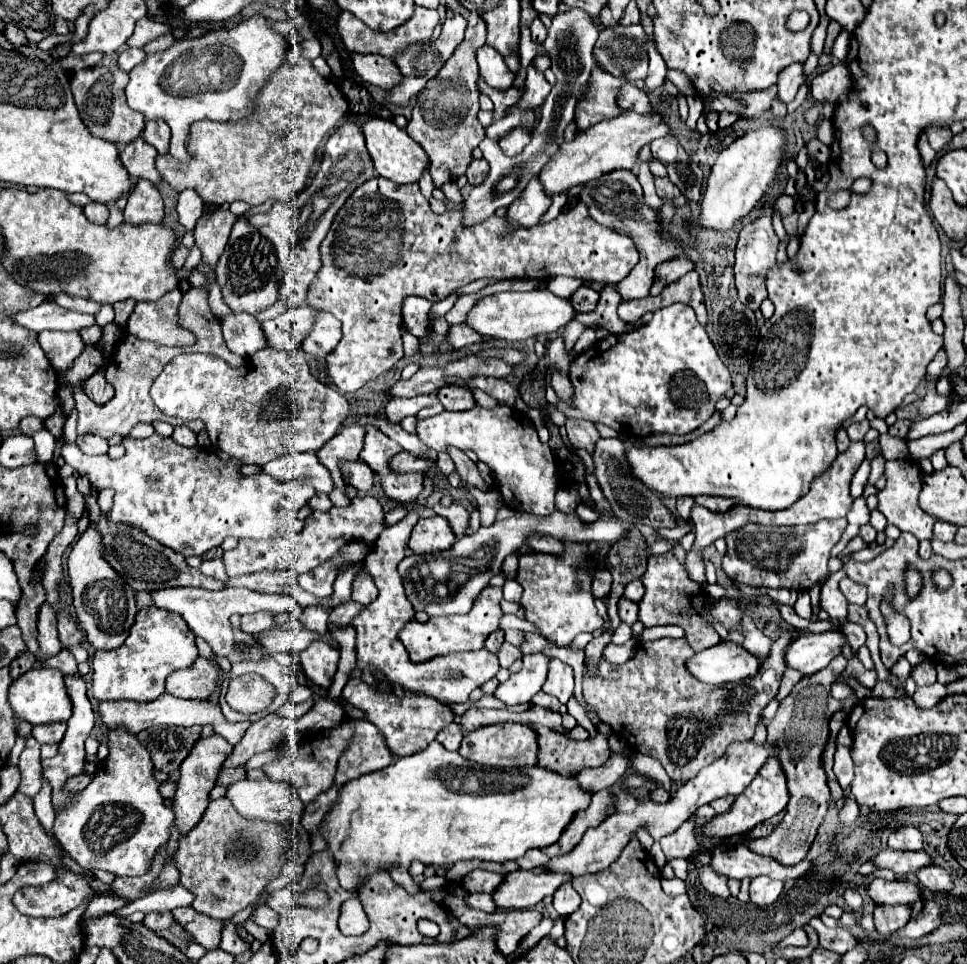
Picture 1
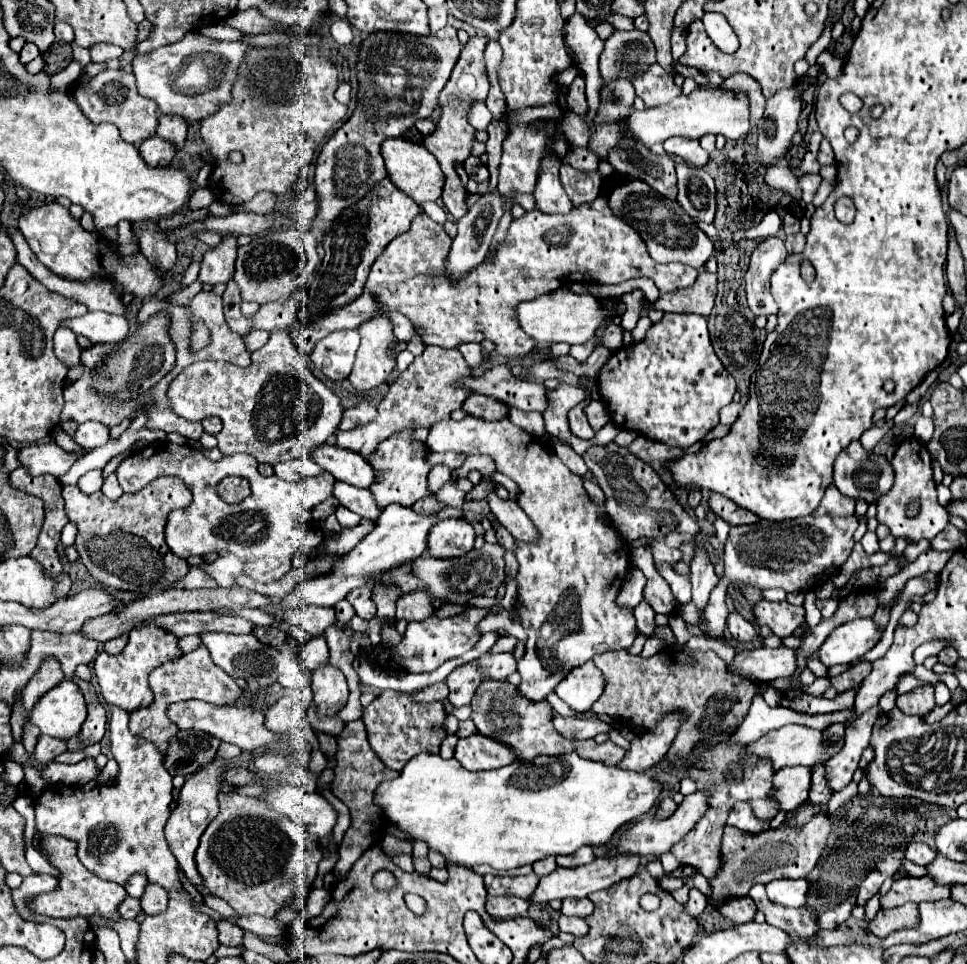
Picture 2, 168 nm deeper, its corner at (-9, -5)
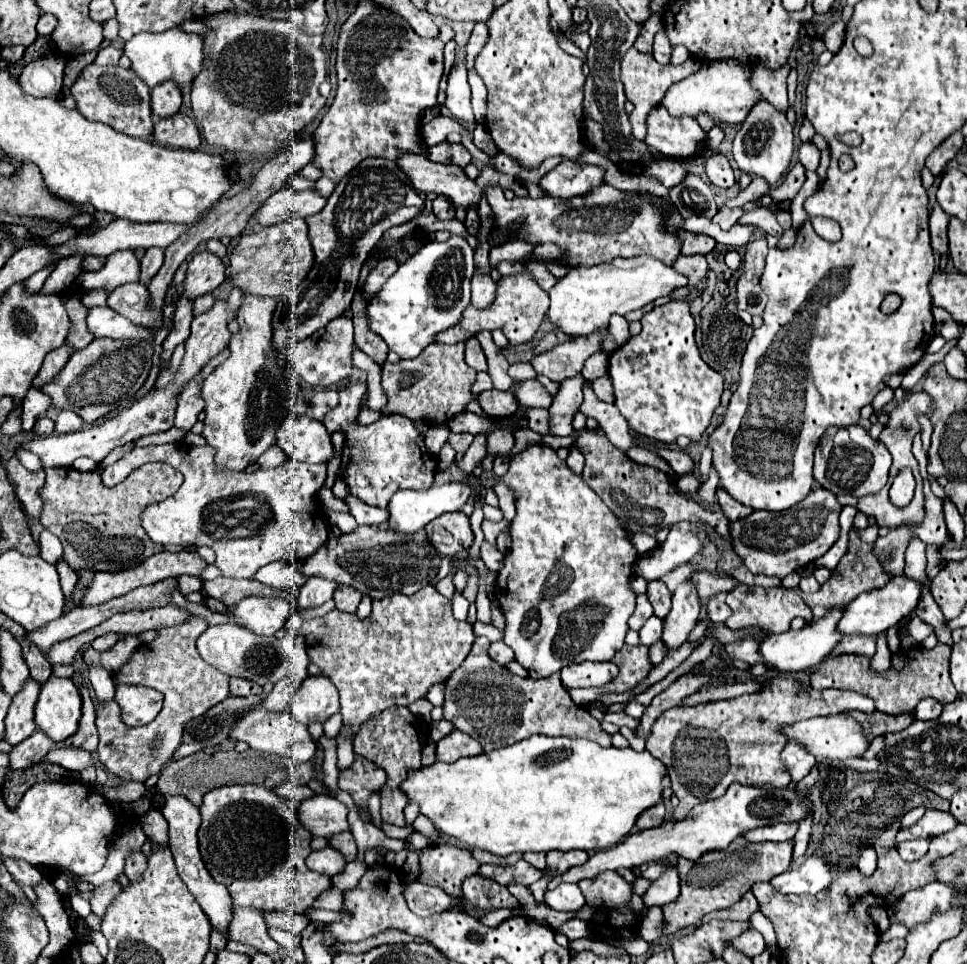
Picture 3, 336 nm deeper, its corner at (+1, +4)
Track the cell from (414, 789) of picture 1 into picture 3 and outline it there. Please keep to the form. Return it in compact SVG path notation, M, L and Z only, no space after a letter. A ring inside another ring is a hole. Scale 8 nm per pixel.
M533 735L533 737L527 737L511 747L503 747L503 749L497 749L497 751L491 751L491 753L481 753L481 755L475 755L475 757L465 757L465 759L459 759L457 763L433 763L431 767L421 767L417 771L409 771L409 777L407 781L401 785L403 791L407 793L409 801L411 803L419 803L421 807L421 813L425 817L429 817L435 825L435 829L455 841L459 841L461 845L469 847L469 849L475 849L475 847L481 847L481 849L487 849L495 855L511 855L511 853L527 853L527 851L551 851L551 849L557 849L557 851L573 851L573 849L583 849L583 851L605 851L613 845L617 845L625 835L629 835L629 831L633 829L637 817L645 811L645 809L651 809L653 805L657 805L661 801L661 793L663 793L663 777L667 775L667 767L663 761L655 759L649 751L633 751L631 747L625 747L625 749L617 749L617 747L607 747L603 749L599 743L593 743L589 739L583 739L583 737L549 737L549 735Z

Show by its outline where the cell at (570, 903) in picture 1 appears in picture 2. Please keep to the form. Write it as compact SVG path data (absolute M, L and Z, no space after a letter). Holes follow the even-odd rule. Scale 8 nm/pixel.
M571 898L563 900L561 912L565 916L575 916L575 918L587 918L593 912L593 902L589 898Z

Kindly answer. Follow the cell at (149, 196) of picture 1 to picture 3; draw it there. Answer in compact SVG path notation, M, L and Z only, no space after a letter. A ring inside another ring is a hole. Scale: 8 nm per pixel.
M149 249L145 253L145 257L141 259L141 277L139 277L139 283L141 285L149 285L149 281L157 275L161 265L163 265L163 249Z

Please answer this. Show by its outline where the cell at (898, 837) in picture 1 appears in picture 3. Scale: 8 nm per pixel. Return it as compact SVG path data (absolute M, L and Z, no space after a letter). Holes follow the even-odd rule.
M921 839L921 841L905 841L905 843L899 843L897 845L899 849L899 855L901 859L905 861L915 861L915 859L921 859L927 851L927 841Z

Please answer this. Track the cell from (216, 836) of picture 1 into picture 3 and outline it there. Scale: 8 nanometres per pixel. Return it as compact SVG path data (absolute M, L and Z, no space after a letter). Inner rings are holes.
M261 785L217 787L205 795L199 809L199 851L211 877L229 889L235 907L305 913L333 885L329 875L313 873L305 865L313 835L299 823L297 807L299 801L279 797Z

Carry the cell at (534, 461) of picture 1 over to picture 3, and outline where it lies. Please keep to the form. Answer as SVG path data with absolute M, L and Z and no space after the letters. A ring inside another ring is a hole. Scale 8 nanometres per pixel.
M531 445L523 453L515 455L511 459L511 467L509 467L507 475L503 477L503 481L515 491L515 505L517 505L517 515L511 521L511 527L509 527L509 533L511 533L513 543L511 543L509 553L505 555L505 563L499 569L497 581L495 581L495 597L497 597L499 605L501 605L501 611L503 611L505 621L507 621L507 625L505 625L505 639L503 641L515 651L515 661L519 661L529 671L529 677L531 679L541 679L545 675L557 673L563 667L569 667L573 663L583 663L583 661L611 661L613 655L625 643L625 635L629 631L627 619L635 611L635 597L637 595L631 589L631 575L633 575L633 563L637 561L639 553L633 547L633 543L629 541L631 535L621 527L619 519L599 499L599 495L593 489L589 489L589 485L579 475L575 475L565 465L565 461L561 461L557 457L557 453L551 447L547 447L547 445Z

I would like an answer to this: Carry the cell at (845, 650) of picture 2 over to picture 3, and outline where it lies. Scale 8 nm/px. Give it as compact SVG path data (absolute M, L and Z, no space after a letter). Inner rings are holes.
M907 575L891 577L885 587L865 591L865 593L861 593L857 599L853 599L853 603L849 603L849 609L847 609L845 615L841 617L839 629L841 629L845 635L851 635L851 633L873 635L873 633L887 631L889 627L897 625L903 617L911 615L913 609L915 609L917 603L919 603L919 599L921 599L921 583L919 583L919 581L915 581L915 579L907 577Z

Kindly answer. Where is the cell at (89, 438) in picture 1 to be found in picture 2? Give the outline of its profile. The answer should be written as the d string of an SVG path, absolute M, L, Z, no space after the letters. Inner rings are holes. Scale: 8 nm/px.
M85 422L85 424L79 424L73 440L83 450L97 450L97 448L107 444L109 430L103 428L103 424L99 424L99 422Z

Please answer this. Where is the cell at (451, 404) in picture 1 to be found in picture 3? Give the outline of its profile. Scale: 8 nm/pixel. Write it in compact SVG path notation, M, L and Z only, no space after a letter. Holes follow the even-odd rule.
M485 391L481 393L479 397L479 405L481 409L485 411L485 415L489 417L499 417L499 419L505 419L505 417L513 417L519 409L519 403L513 395L513 391Z

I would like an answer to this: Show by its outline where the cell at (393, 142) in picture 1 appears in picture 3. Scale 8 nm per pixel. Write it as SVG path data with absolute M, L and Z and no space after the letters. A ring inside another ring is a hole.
M401 155L397 165L409 173L409 179L417 191L445 195L453 205L463 209L479 207L483 189L465 175L463 167L433 163L423 155Z

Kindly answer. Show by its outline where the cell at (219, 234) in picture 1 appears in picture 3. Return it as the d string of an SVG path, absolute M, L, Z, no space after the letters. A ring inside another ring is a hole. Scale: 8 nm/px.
M197 253L187 267L185 279L183 279L183 293L189 301L195 301L197 297L215 291L225 279L225 265L223 261L209 253Z

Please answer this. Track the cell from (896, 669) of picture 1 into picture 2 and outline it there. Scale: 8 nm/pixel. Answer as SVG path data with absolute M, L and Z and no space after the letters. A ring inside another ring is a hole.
M936 640L931 642L926 642L919 646L914 654L913 659L916 665L922 665L924 660L934 653L934 655L938 655L938 653L943 650L947 646L947 641L944 640Z

